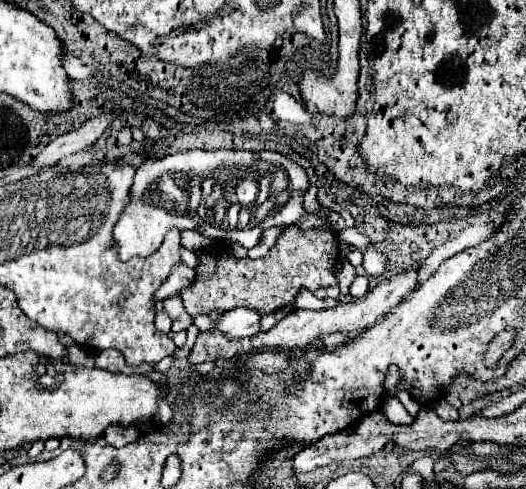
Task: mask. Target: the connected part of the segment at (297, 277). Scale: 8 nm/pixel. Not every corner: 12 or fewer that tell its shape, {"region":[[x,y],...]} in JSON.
{"region":[[286,227],[262,259],[192,249],[186,311],[268,315],[338,285],[334,231]]}

